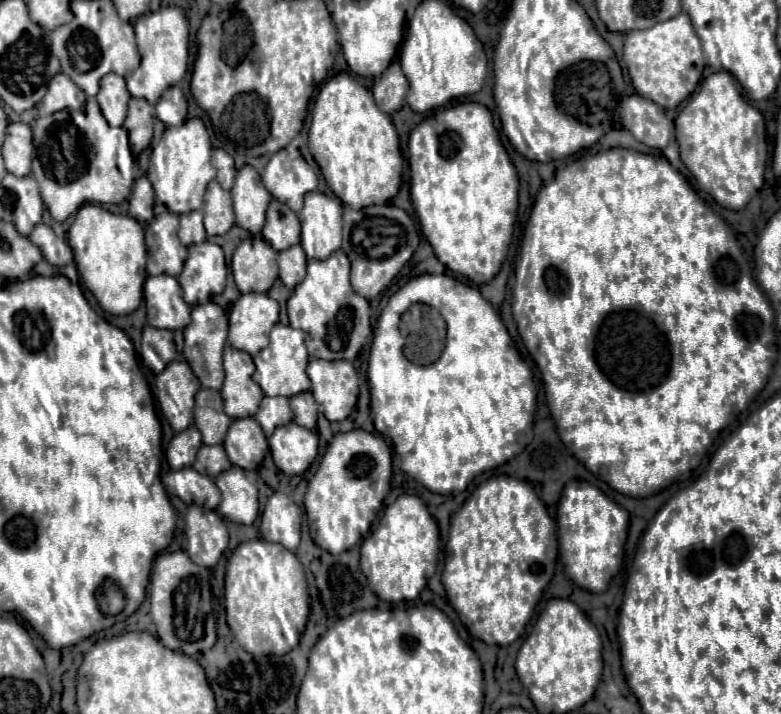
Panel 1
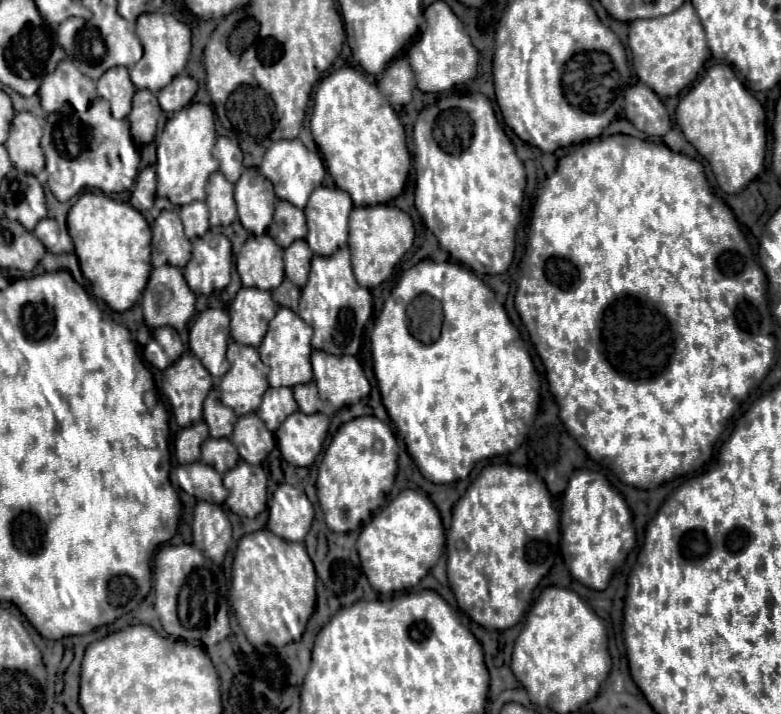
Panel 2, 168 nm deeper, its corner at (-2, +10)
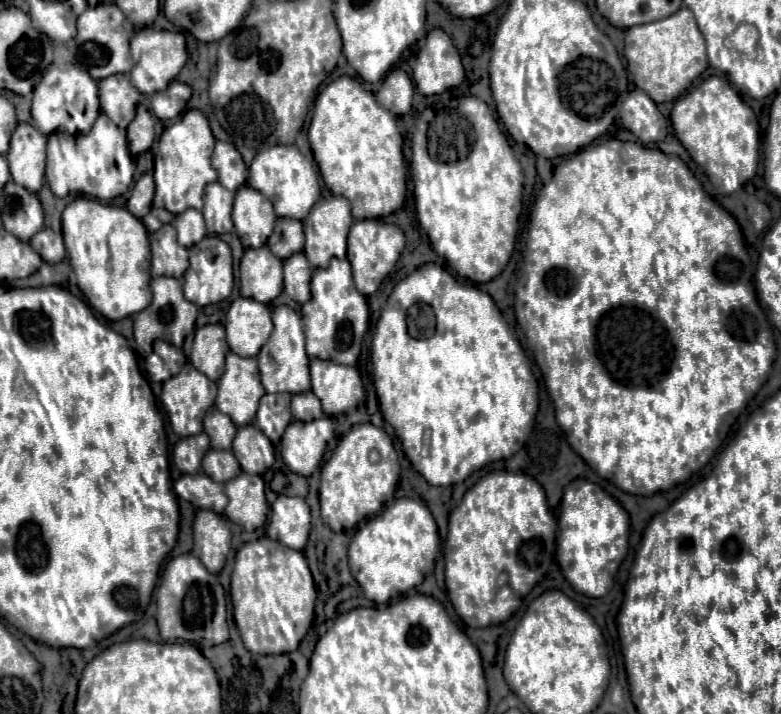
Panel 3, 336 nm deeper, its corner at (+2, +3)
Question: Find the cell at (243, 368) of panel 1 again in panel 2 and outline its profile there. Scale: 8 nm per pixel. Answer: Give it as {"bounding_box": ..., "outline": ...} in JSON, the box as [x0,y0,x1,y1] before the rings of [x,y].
{"bounding_box":[219,341,269,415],"outline":[[[235,341],[229,343],[227,359],[231,363],[231,369],[223,375],[219,383],[223,405],[231,407],[237,415],[257,411],[261,405],[261,397],[269,387],[269,367],[259,359],[255,347]]]}

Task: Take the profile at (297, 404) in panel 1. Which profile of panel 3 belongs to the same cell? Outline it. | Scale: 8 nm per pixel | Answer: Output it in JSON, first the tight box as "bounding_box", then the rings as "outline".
{"bounding_box":[291,392,323,420],"outline":[[[313,392],[295,394],[291,402],[291,412],[295,420],[317,420],[323,416],[321,402],[317,400],[317,396],[313,396]]]}

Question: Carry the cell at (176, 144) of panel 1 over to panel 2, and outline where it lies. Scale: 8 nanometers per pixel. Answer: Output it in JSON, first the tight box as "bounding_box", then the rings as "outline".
{"bounding_box":[157,103,217,205],"outline":[[[191,103],[175,113],[159,141],[157,141],[157,195],[169,199],[173,205],[187,205],[191,201],[205,201],[205,185],[211,173],[217,171],[217,161],[211,151],[215,145],[215,119],[209,105]]]}

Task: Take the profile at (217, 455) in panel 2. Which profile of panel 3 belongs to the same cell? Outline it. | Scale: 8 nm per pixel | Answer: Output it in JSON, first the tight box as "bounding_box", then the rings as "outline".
{"bounding_box":[203,450,241,482],"outline":[[[209,450],[203,458],[203,472],[217,482],[225,482],[239,476],[241,466],[231,450]]]}

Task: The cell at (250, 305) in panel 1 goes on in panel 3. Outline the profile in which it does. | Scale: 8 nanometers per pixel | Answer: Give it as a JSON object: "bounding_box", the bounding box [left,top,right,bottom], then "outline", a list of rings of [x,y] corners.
{"bounding_box":[225,296,273,356],"outline":[[[243,296],[233,300],[225,318],[227,344],[231,352],[239,356],[257,356],[271,330],[273,322],[269,306]]]}

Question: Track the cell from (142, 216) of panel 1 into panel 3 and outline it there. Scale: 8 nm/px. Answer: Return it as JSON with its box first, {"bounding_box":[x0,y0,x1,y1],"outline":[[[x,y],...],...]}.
{"bounding_box":[127,174,155,218],"outline":[[[143,174],[133,190],[131,190],[131,198],[127,200],[127,210],[137,216],[143,218],[145,214],[149,214],[151,210],[151,202],[153,202],[153,194],[155,194],[155,180],[151,174]]]}

